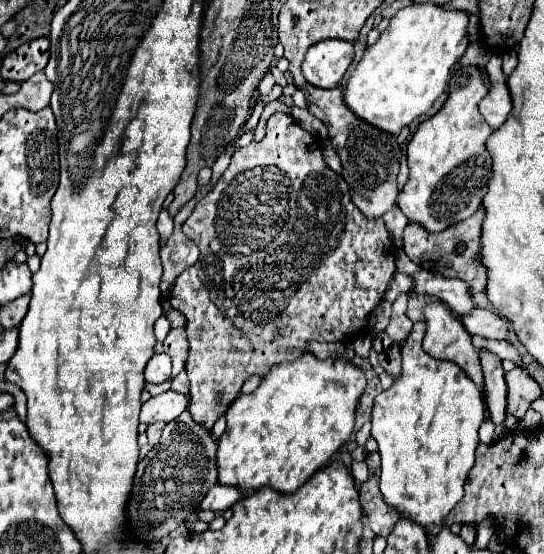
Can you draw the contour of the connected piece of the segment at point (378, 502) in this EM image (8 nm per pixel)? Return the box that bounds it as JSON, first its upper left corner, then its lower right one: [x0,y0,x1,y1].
[360,453,400,537]

